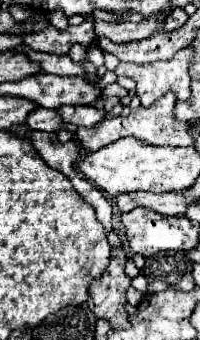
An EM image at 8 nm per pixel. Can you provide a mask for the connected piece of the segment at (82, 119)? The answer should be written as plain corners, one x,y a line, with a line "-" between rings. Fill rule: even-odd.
64,106
64,108
58,108
60,116
64,118
64,122
72,122
76,126
94,126
98,122
102,122
104,118
114,118
120,114
120,106
112,108
110,112
106,110
98,110
94,106

